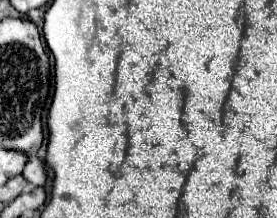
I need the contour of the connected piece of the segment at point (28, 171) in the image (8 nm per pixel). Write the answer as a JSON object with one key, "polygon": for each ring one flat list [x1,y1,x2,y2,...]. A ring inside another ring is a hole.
{"polygon":[[35,153,29,155,29,161,27,161,25,169,23,169,23,177,25,177,29,183,37,185,37,187,43,187,43,185,45,185,45,181,47,181,47,171,45,171,43,161,41,161]]}

